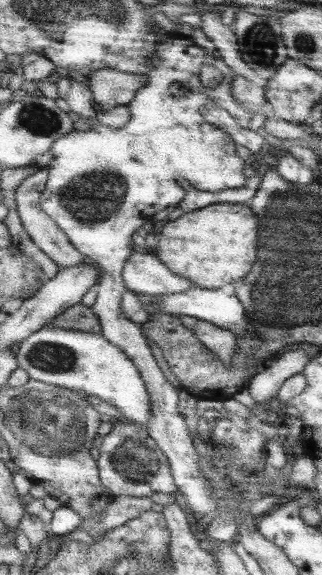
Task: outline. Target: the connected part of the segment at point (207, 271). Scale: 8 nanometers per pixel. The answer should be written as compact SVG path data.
M213 204L197 211L185 213L181 219L165 221L156 233L158 244L153 250L161 261L173 273L191 279L201 289L233 289L235 279L243 279L253 270L257 261L257 245L259 245L259 219L248 204Z

